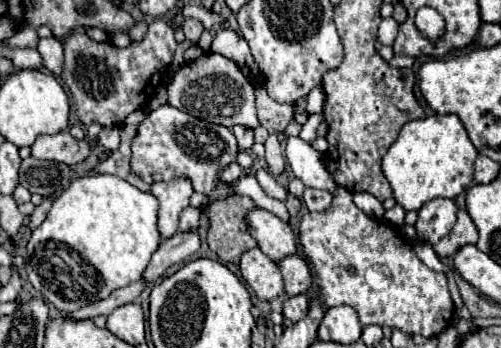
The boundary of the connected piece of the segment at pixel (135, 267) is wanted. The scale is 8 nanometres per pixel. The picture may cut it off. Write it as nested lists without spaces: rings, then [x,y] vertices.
[[[91,174],[91,176],[75,178],[69,184],[69,188],[55,198],[45,222],[33,234],[37,234],[37,238],[41,238],[43,242],[55,240],[55,242],[67,244],[99,272],[101,280],[91,280],[91,282],[85,280],[83,284],[79,282],[77,286],[69,286],[69,290],[63,286],[51,286],[51,280],[45,278],[43,274],[29,276],[29,282],[35,286],[35,290],[57,310],[75,312],[77,308],[87,306],[89,302],[107,298],[115,288],[123,288],[131,284],[131,280],[139,280],[143,276],[153,252],[159,248],[159,242],[161,242],[161,234],[157,230],[157,198],[151,192],[141,192],[139,188],[131,186],[127,180],[113,174]]]

